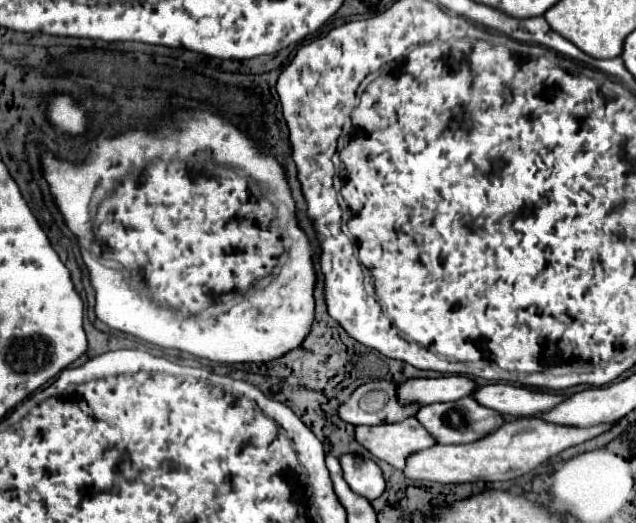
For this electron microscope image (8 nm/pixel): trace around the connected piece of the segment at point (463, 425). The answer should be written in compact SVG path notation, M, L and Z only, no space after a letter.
M462 397L462 399L450 401L450 403L434 403L434 405L420 407L418 413L416 413L416 419L434 437L434 441L436 443L442 443L442 445L450 445L450 443L472 443L472 441L482 439L484 435L496 431L504 423L504 419L500 417L498 411L486 409L486 407L478 405L472 397Z

